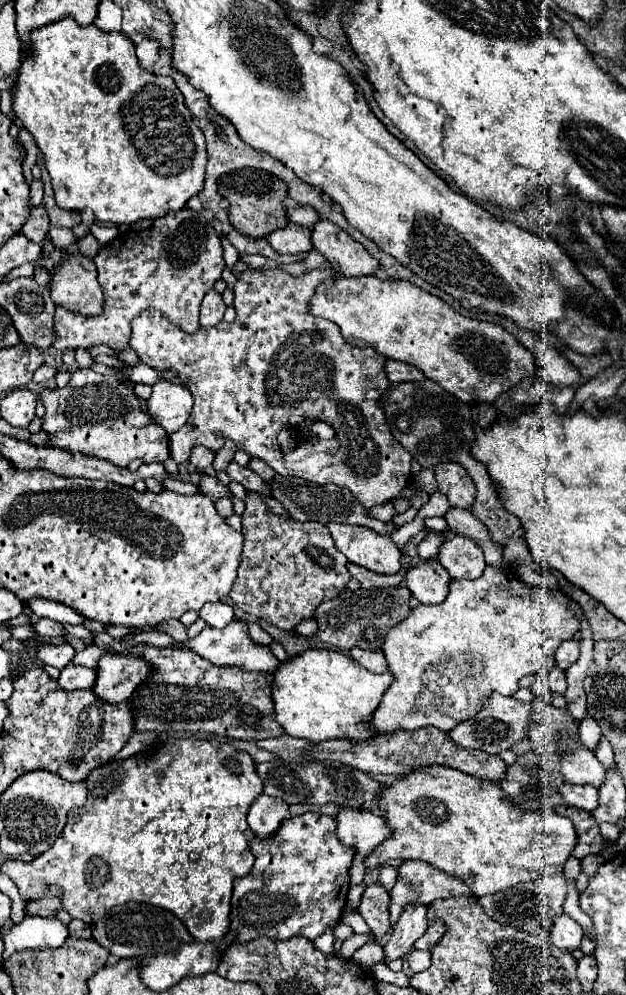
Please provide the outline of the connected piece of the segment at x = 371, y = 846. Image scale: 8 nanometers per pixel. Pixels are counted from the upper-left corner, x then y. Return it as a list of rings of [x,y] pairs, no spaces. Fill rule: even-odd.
[[[340,807],[336,815],[336,835],[340,843],[354,849],[354,861],[348,871],[350,885],[358,885],[364,879],[364,859],[390,837],[390,827],[384,819],[368,811],[352,811],[348,807]]]

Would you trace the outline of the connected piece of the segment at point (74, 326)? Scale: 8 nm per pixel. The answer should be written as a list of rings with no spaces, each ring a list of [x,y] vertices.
[[[184,207],[180,211],[170,211],[160,219],[152,219],[148,229],[120,233],[106,243],[94,257],[98,283],[104,291],[102,313],[86,317],[68,311],[66,307],[56,307],[54,327],[58,339],[54,341],[54,347],[68,351],[104,343],[116,353],[122,353],[130,347],[132,319],[146,309],[160,311],[172,325],[184,329],[184,333],[196,333],[200,329],[200,303],[224,271],[222,241],[216,223],[212,211],[192,211]]]

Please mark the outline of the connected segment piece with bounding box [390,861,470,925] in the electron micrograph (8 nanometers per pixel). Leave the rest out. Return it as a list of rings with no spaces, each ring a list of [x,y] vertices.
[[[404,861],[398,867],[398,881],[390,891],[390,921],[396,925],[408,903],[432,903],[434,899],[454,895],[470,895],[470,889],[460,879],[438,871],[430,863]]]

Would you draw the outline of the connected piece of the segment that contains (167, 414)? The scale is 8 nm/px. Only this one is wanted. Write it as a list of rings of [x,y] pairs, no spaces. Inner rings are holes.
[[[158,381],[156,385],[152,385],[148,411],[158,425],[162,425],[168,433],[174,433],[184,427],[190,417],[192,395],[184,385]]]

